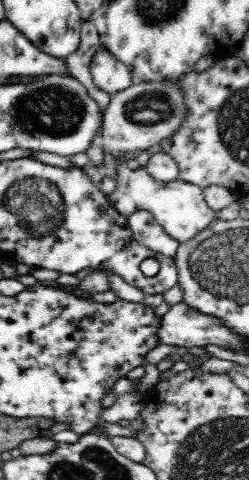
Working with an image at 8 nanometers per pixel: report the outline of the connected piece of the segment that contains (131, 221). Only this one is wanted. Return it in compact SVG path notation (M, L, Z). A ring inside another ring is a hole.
M136 210L127 217L128 226L137 242L154 250L157 255L163 254L172 259L177 256L180 242L171 238L149 211Z

